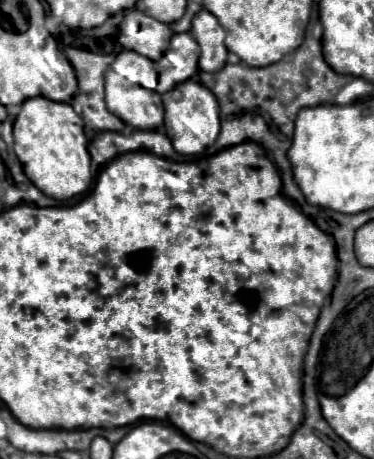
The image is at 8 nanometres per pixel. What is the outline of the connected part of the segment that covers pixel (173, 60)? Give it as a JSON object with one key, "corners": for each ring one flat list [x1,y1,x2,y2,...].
{"corners":[[173,34,171,48,159,62,155,62,155,70,159,74,159,86,157,92,165,94,167,90,173,90,177,84,189,80,199,72,199,44,195,38,185,34]]}

